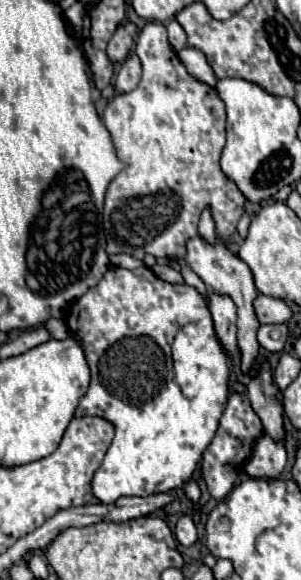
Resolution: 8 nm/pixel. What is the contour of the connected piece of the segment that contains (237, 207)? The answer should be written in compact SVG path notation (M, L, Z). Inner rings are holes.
M146 23L138 35L136 51L142 63L142 79L132 93L116 95L104 109L104 127L112 135L118 159L126 165L108 185L104 199L104 235L108 253L128 253L136 259L144 255L176 257L186 255L186 239L198 233L198 219L204 205L212 207L216 233L228 239L244 213L244 195L220 169L220 153L226 143L226 111L214 87L188 75L178 55L168 43L162 23Z

